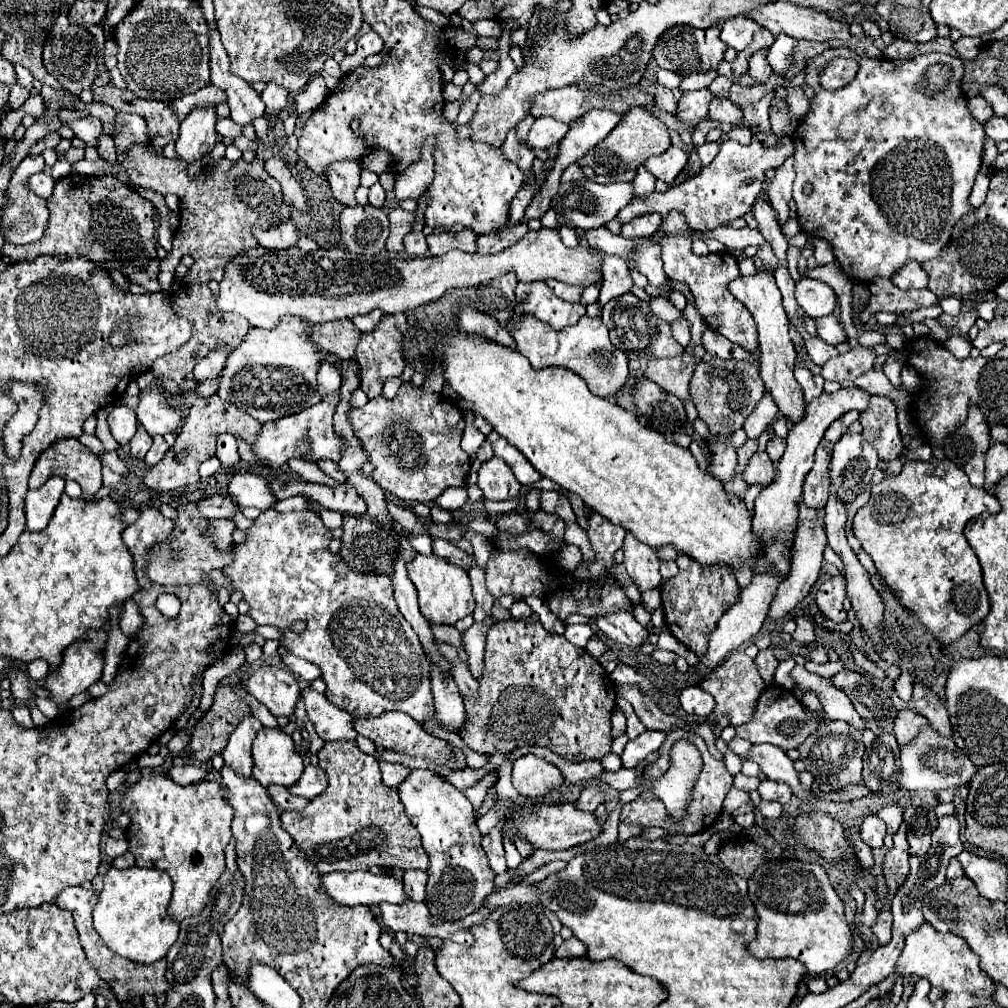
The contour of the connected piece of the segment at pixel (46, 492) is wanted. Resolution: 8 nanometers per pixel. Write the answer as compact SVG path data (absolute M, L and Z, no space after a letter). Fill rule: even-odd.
M52 477L40 489L30 489L26 493L26 529L28 531L46 529L62 493L64 493L62 477Z

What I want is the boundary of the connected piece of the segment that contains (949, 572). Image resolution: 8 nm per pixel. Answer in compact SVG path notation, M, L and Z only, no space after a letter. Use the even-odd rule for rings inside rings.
M932 459L932 461L928 461L928 463L926 463L926 461L904 461L904 467L902 467L902 471L900 471L898 475L886 475L878 485L872 487L870 501L868 501L864 507L860 507L858 513L856 513L856 517L854 517L854 535L856 535L856 539L862 543L864 551L868 551L868 555L872 557L876 569L880 571L884 583L888 585L888 589L900 599L900 603L904 605L906 611L914 613L914 617L934 635L934 639L936 639L940 645L948 645L948 643L956 641L958 637L962 637L968 629L972 629L974 625L978 625L978 623L988 615L988 611L990 611L988 593L986 593L984 583L982 583L982 569L980 569L978 557L974 555L972 547L968 545L968 541L966 541L966 537L964 537L964 527L966 527L966 523L968 523L970 519L974 519L974 517L978 517L978 515L982 515L986 509L988 509L988 513L998 513L998 511L1000 511L1000 503L998 503L998 499L996 499L992 493L988 493L984 487L974 487L974 485L970 485L966 473L964 473L962 469L958 469L952 461L948 461L948 459Z

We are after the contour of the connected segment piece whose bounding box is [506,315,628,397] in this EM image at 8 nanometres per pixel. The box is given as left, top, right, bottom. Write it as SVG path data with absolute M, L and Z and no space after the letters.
M520 315L520 319L508 323L506 329L514 337L516 349L524 357L528 357L534 369L544 369L550 365L566 367L580 375L586 381L588 389L600 397L614 395L628 379L628 359L610 343L608 329L604 327L600 317L584 315L576 325L556 331L548 327L548 323L540 323L540 319L536 319L534 315Z

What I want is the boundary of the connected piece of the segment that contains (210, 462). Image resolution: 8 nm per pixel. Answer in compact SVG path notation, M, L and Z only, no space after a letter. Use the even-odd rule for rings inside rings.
M216 456L204 461L199 467L201 479L206 479L216 473L221 468L221 462Z

